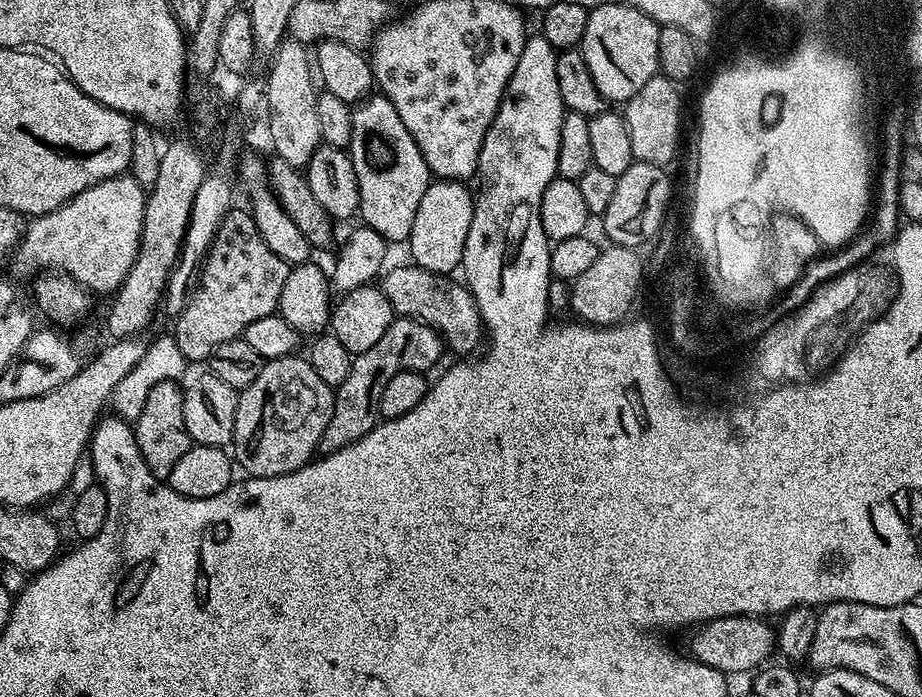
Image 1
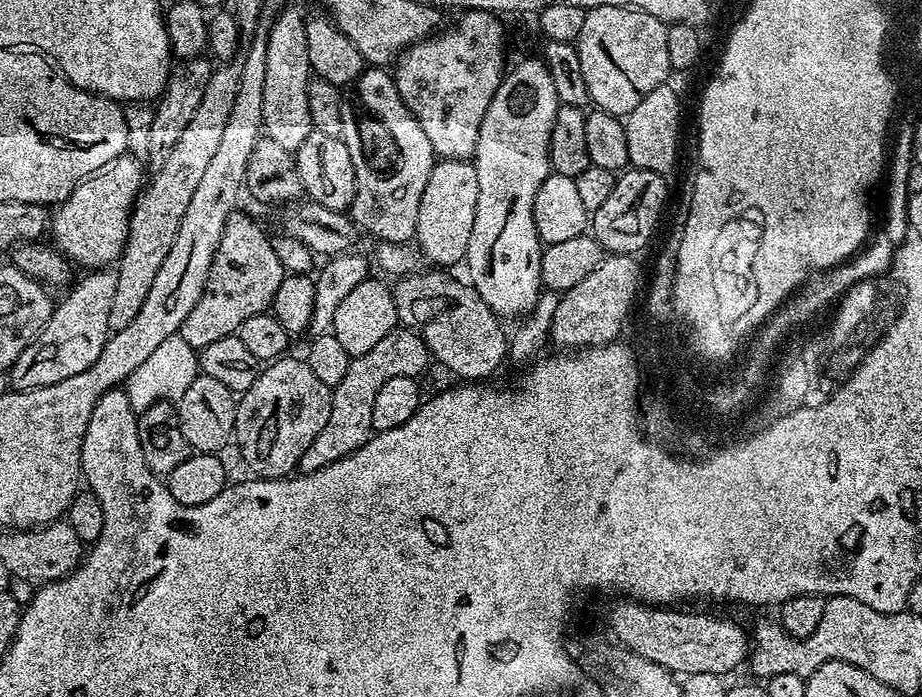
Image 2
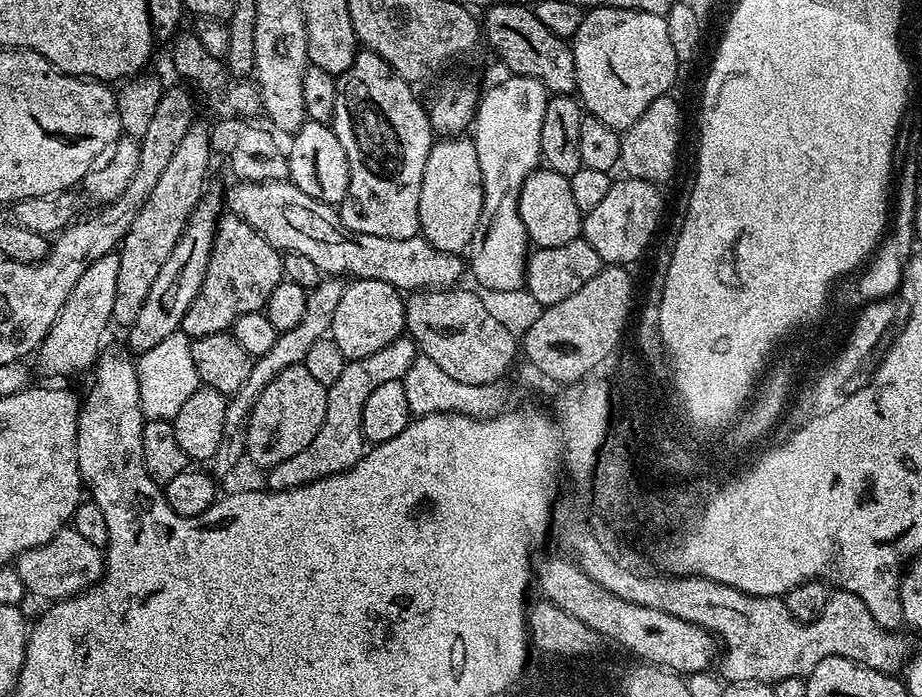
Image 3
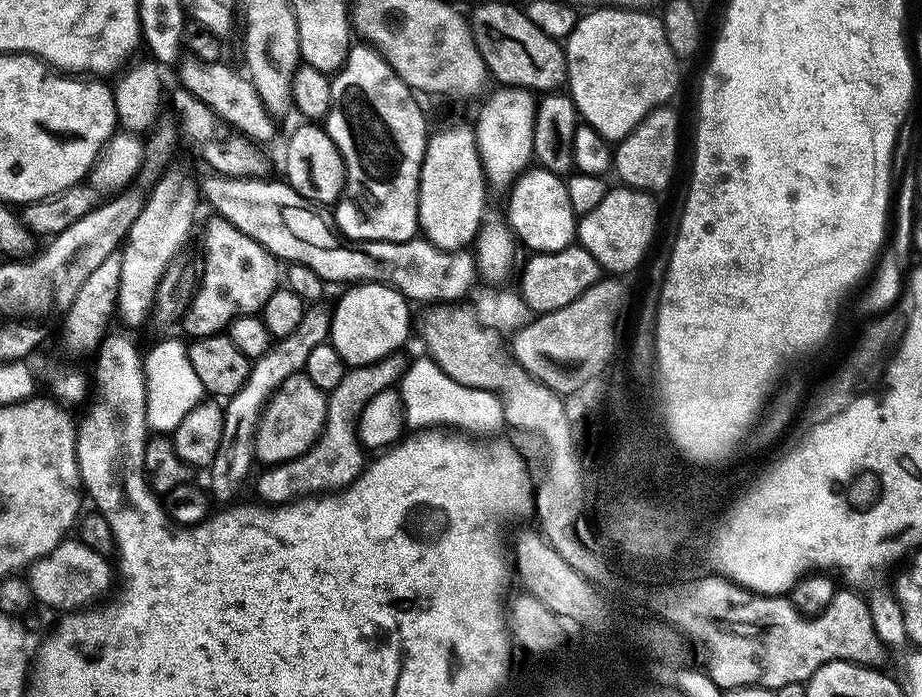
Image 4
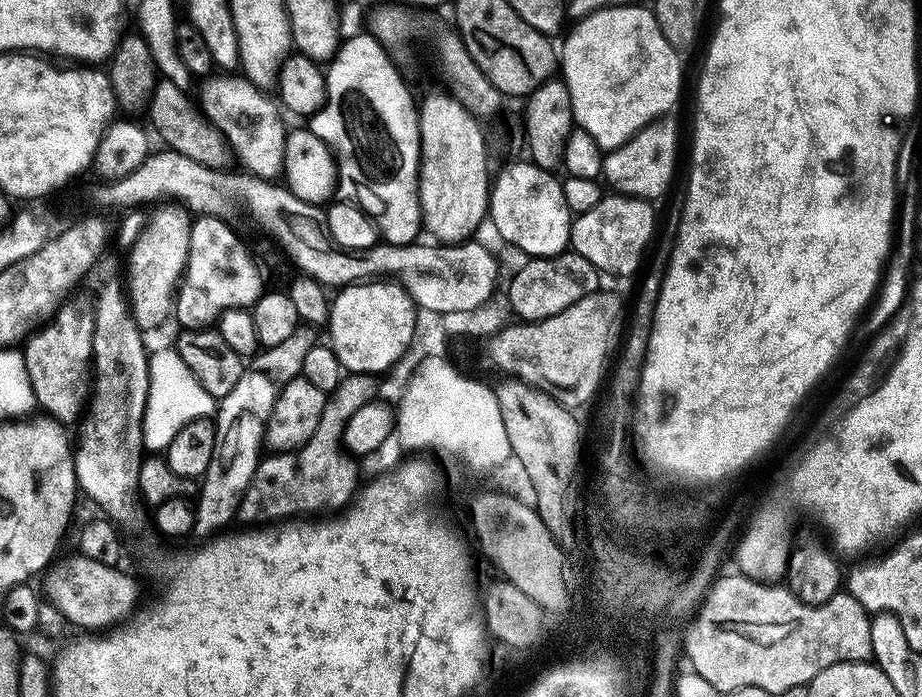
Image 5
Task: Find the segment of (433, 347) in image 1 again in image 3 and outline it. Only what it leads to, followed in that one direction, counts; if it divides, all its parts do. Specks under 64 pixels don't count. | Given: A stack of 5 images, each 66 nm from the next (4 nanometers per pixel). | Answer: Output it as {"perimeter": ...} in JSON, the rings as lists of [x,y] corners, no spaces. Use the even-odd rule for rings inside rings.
{"perimeter":[[[401,334],[397,340],[372,355],[361,360],[347,361],[338,382],[327,389],[326,418],[322,422],[322,430],[318,430],[314,442],[310,442],[306,450],[270,469],[267,473],[267,487],[272,490],[301,488],[303,484],[313,484],[315,480],[336,476],[354,467],[366,451],[366,441],[362,434],[362,410],[365,409],[370,394],[374,394],[374,390],[378,390],[382,382],[403,380],[417,355],[416,341]]]}

